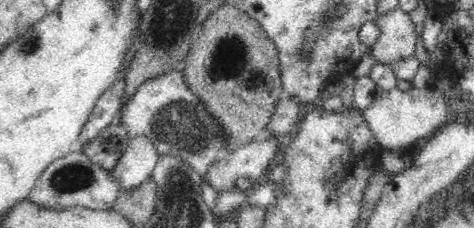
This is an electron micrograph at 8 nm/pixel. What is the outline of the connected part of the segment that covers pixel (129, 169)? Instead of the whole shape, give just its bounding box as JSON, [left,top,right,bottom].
[112,135,159,190]

